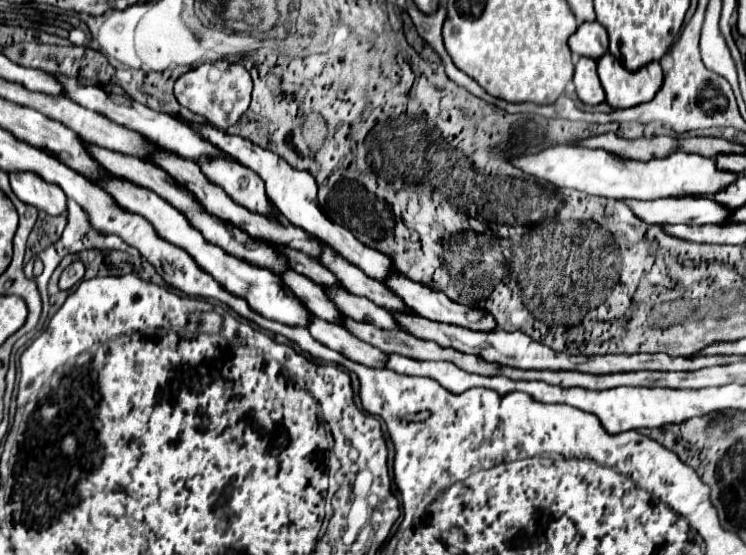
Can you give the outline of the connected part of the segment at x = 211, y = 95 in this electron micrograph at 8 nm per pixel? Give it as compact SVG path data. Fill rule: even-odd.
M228 61L202 63L176 81L174 93L184 107L202 115L208 123L216 125L218 129L228 129L230 125L238 123L238 119L242 117L242 113L246 113L250 105L252 79L250 73L236 63L228 63Z

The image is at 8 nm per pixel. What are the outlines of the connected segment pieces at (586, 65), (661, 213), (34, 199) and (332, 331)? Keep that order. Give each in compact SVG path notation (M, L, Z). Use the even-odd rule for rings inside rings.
M580 57L574 71L574 85L578 99L588 105L598 105L604 101L604 89L596 75L596 61L590 57Z
M654 199L654 201L624 201L636 217L646 223L726 223L730 209L710 199Z
M12 173L10 185L16 197L26 203L34 205L48 215L62 215L66 211L66 195L58 185L50 185L42 181L38 175L32 173Z
M310 315L308 331L316 341L346 355L348 359L352 359L356 363L364 363L368 367L384 367L386 365L386 355L382 351L378 351L376 347L354 337L352 333L348 333L344 327L340 327L336 323L326 323L324 319Z

